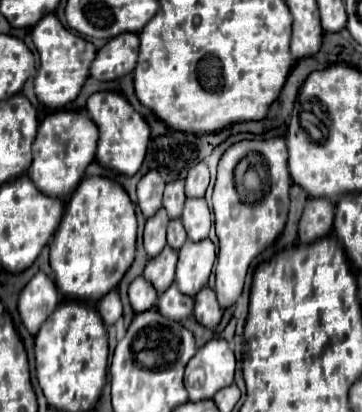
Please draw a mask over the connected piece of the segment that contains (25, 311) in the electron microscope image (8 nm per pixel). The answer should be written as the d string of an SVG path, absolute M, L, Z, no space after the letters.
M37 272L19 294L19 304L17 304L21 322L25 324L31 336L37 334L37 330L41 328L45 318L57 308L57 304L59 304L59 294L57 288L53 286L53 280L47 274Z

